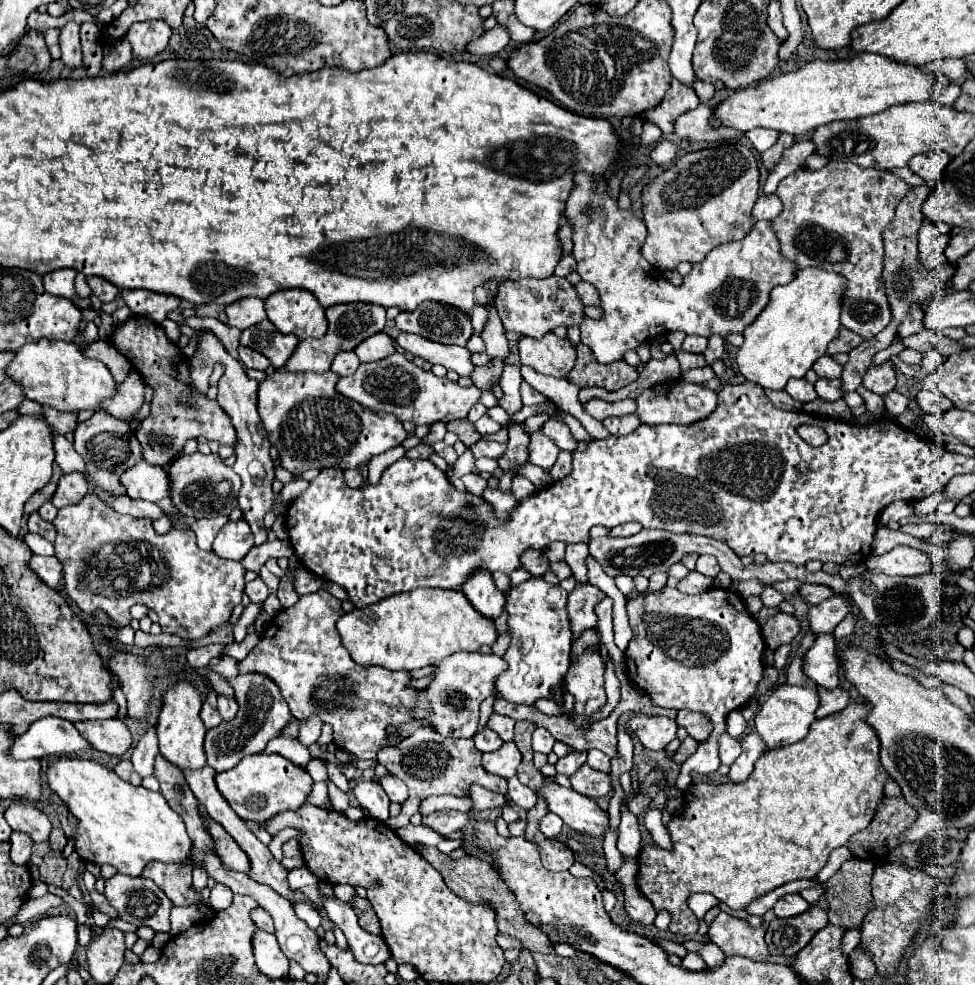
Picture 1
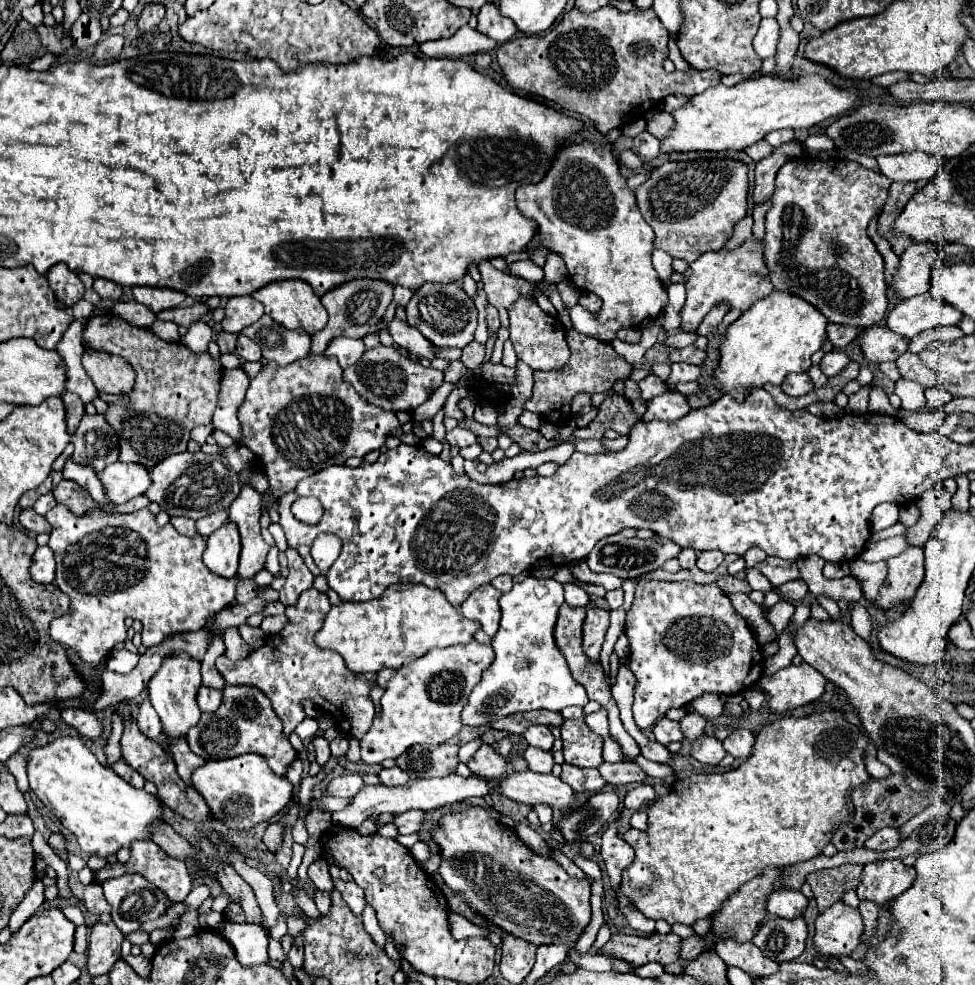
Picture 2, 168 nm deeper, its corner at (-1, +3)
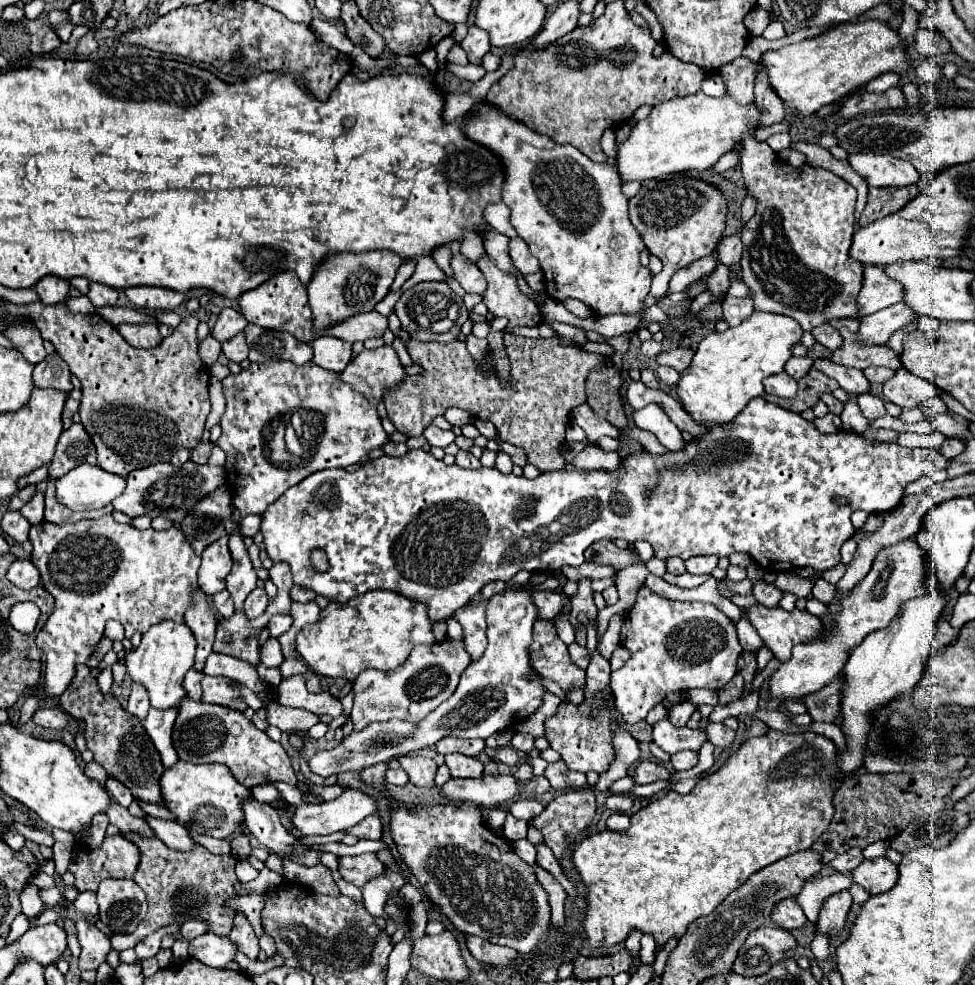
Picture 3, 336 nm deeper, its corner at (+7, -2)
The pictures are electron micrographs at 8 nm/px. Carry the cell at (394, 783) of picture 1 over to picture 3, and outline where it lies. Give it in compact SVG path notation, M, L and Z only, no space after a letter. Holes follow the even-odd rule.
M388 768L388 772L386 772L386 782L388 782L388 784L396 784L396 786L404 786L404 784L408 784L408 776L406 776L406 772L404 772L402 768L398 768L398 770Z

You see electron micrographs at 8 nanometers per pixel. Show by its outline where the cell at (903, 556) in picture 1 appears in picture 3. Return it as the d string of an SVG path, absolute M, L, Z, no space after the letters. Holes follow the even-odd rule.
M902 540L890 548L884 548L876 556L870 574L848 596L842 598L844 610L834 616L834 626L832 630L828 630L828 638L794 646L792 658L788 662L782 662L782 666L770 678L768 694L772 698L784 700L804 698L836 680L846 664L848 650L856 648L870 632L884 628L900 612L900 606L906 600L922 596L926 592L928 572L930 568L924 552L914 540Z

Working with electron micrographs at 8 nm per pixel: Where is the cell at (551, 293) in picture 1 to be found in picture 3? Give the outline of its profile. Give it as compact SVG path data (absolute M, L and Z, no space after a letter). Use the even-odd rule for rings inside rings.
M454 254L452 256L452 268L454 268L456 280L462 284L462 288L466 292L484 294L486 280L484 280L484 274L480 272L480 268L474 262L470 262L468 258L464 258L462 254Z

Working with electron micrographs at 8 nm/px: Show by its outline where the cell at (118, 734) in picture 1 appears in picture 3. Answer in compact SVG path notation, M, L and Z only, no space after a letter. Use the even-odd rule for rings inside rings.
M40 708L32 720L42 728L56 728L56 730L66 730L70 724L70 716L62 708Z

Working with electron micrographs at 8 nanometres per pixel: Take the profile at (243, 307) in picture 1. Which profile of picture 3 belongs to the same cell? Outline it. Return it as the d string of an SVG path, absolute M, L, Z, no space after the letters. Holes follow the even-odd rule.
M222 308L222 312L218 314L218 320L212 328L212 336L218 342L226 342L232 336L236 336L238 332L242 332L248 326L248 320L244 318L242 312L234 310L234 308Z

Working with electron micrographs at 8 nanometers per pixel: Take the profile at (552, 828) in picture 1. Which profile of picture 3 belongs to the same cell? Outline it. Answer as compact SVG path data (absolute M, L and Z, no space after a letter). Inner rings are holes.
M516 800L512 806L510 806L510 814L514 818L520 818L520 820L526 820L530 822L532 818L536 818L540 812L544 810L544 806L538 802L538 800Z

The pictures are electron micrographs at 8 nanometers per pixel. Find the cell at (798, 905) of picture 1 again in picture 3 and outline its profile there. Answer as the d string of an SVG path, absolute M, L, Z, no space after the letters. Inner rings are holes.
M794 898L788 900L780 900L780 904L776 904L776 908L772 908L772 922L784 930L794 930L800 928L806 922L806 916L802 912L802 908L796 904Z

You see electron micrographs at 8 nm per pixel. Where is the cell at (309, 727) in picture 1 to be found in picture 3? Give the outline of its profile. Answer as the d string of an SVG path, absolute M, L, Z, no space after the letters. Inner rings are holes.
M186 696L178 710L172 742L180 760L192 764L226 764L236 780L240 780L248 788L278 780L292 784L292 776L296 776L282 744L274 742L272 738L268 738L266 732L258 730L252 720L248 720L240 710L222 708L218 704L194 702Z

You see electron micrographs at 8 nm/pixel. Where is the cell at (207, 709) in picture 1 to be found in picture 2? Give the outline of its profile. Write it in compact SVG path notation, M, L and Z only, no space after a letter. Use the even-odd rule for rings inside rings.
M200 687L198 689L198 705L200 705L200 711L206 711L206 713L214 713L222 703L222 691L218 689L210 689L210 687Z

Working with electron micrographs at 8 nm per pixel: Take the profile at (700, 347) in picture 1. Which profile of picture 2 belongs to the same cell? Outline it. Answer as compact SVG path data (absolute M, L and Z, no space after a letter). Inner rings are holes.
M676 333L676 335L668 335L662 345L664 347L670 347L670 349L680 349L680 347L692 345L696 337L698 337L696 333Z

